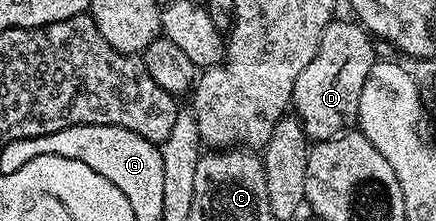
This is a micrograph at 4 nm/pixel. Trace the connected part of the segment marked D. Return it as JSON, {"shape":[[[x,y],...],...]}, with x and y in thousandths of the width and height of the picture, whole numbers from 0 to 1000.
{"shape":[[[798,95],[755,104],[722,235],[722,271],[713,271],[713,290],[686,326],[686,362],[677,362],[667,480],[718,643],[748,643],[752,624],[794,602],[817,557],[823,434],[860,276],[860,190],[846,140],[817,95]]]}

